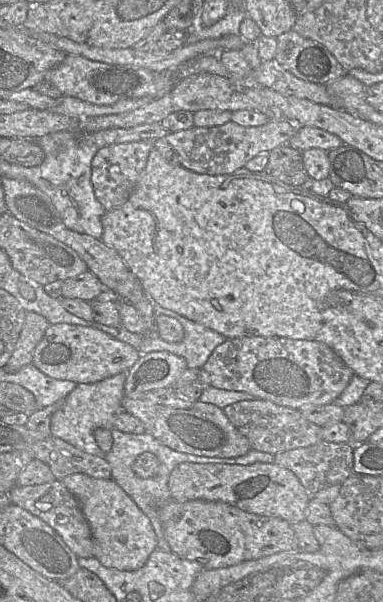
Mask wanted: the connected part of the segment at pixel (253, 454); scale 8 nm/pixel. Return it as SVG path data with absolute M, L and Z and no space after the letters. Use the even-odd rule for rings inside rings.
M116 428L111 429L113 444L109 452L105 454L105 459L111 467L111 479L113 479L137 504L140 510L150 520L154 532L157 537L157 549L165 552L172 552L164 535L163 527L159 519L158 510L167 501L171 500L171 494L168 488L168 480L172 470L183 462L191 462L198 464L231 464L231 465L251 465L254 463L273 463L274 455L251 449L248 453L237 458L220 458L198 456L190 453L175 451L157 440L152 434L133 434L124 433ZM151 452L155 454L159 460L158 473L147 479L138 477L133 471L133 464L136 458L144 453Z

